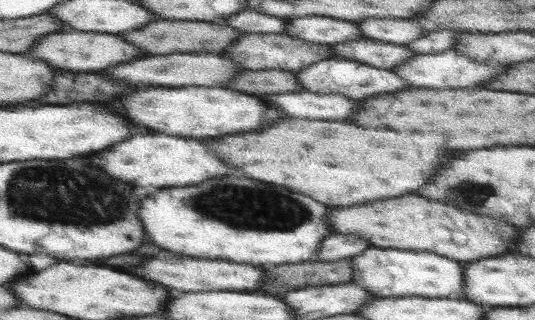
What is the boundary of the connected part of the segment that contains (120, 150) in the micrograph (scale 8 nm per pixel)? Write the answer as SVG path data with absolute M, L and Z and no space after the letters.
M134 133L128 137L130 141L120 141L118 145L106 147L100 155L94 157L96 165L102 165L110 175L122 179L136 179L132 183L142 187L182 187L196 185L208 179L218 179L230 175L228 165L218 159L202 139L186 139L186 137L170 137L164 133Z

